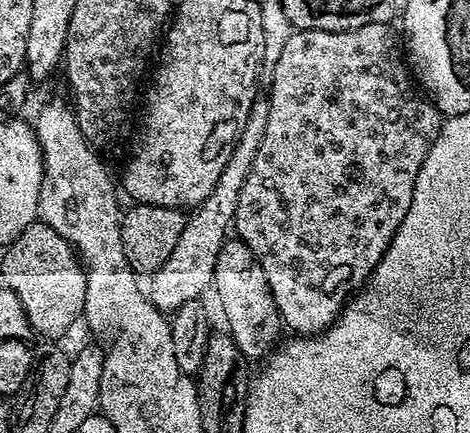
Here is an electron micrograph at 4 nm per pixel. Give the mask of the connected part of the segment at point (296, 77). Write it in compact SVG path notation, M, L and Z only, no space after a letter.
M387 23L368 24L346 32L314 28L293 30L290 31L290 36L286 38L285 45L282 46L281 53L273 64L273 81L270 82L267 93L269 117L266 133L263 135L263 142L259 146L254 165L239 194L232 227L235 230L237 228L236 239L243 241L253 251L253 257L259 262L259 266L263 266L263 274L267 274L267 282L271 286L275 306L281 312L284 327L294 328L294 333L302 336L312 336L335 324L350 297L364 288L369 276L376 273L377 264L383 259L389 244L393 243L393 235L399 230L407 210L411 210L411 200L415 182L419 178L419 170L441 132L443 117L432 100L419 91L411 75L410 65L403 55L402 41L401 44L397 41L393 27L392 23Z

